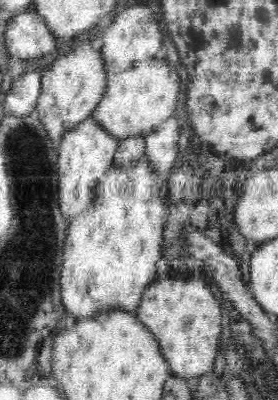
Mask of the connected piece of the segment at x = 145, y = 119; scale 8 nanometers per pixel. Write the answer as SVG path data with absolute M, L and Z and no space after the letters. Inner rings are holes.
M147 58L135 68L123 70L121 74L108 75L105 90L101 102L91 114L94 122L118 140L139 134L146 136L159 126L159 122L175 115L179 98L179 76L171 68L171 60Z

